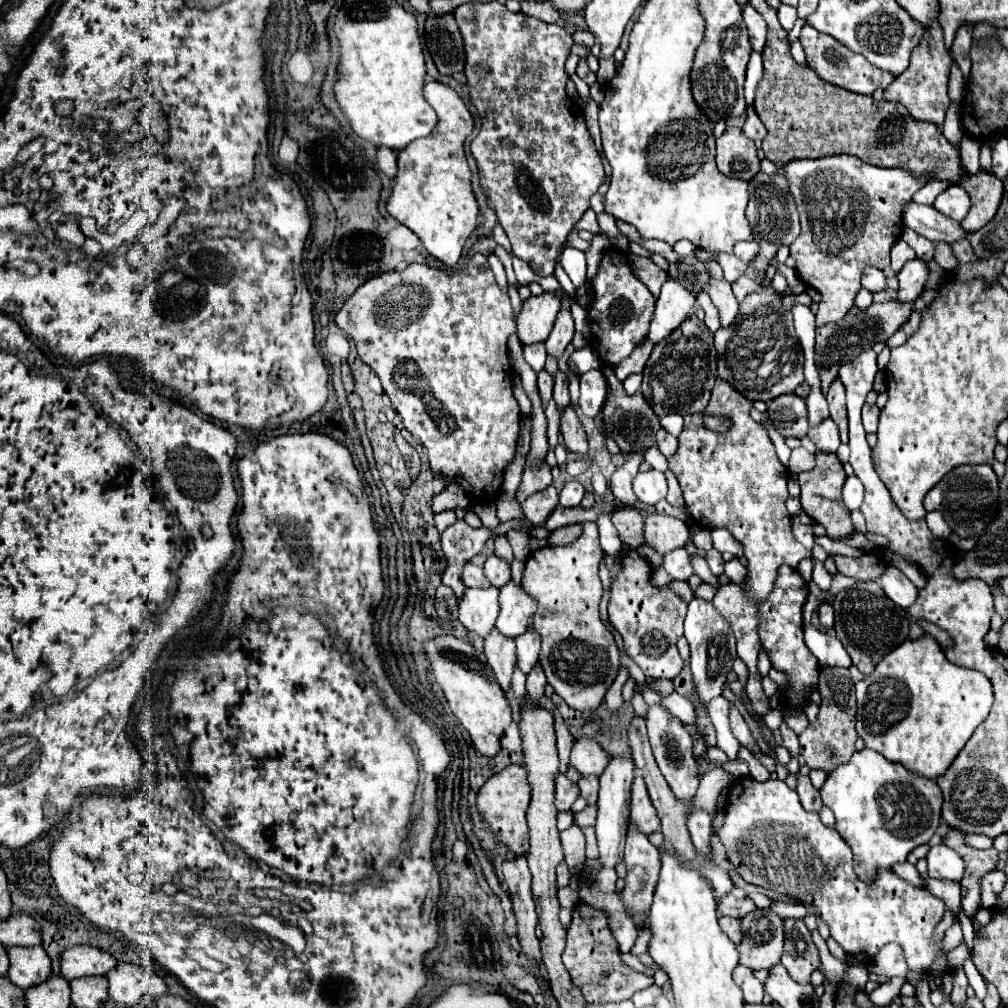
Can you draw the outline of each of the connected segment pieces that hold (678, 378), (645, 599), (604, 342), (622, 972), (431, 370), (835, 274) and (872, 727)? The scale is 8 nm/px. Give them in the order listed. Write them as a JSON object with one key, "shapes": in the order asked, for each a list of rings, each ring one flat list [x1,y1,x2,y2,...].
{"shapes":[[[695,315,687,317,663,343,653,347,653,353,643,369,643,397,663,417,669,413,699,413,707,407,709,393,717,379,717,351,713,345,713,333]],[[635,551,621,559,621,573,613,583,609,601,609,621,623,635,627,655,643,669,649,679,657,679,651,687,663,695,673,691,673,681,683,669,683,659,677,651,677,637,683,635,683,619,687,605,669,589,651,585,651,565]],[[611,249,603,255,597,275,593,277,589,287,591,287,591,305,587,309,587,319,593,337,591,345,595,347,603,363,617,367,647,337,649,321,655,307,655,297,633,275,627,253,617,249]],[[577,903,577,907,573,909,573,921,571,927,567,929,567,947,563,951,563,963,573,983,581,989,587,1003,623,1001,629,999,635,991,653,985,653,977,637,973,621,961,617,941,609,931,605,913,585,903]],[[475,253,463,271,453,271,453,273,447,273,447,271,441,271,441,269,435,269,429,265,413,263,403,271,391,271,391,273,377,275,377,277,369,279,367,283,363,283,345,301,341,311,337,311,337,315,335,315,335,323,341,331,345,331,349,337,353,337,361,361,365,361,381,379,381,385,383,385,385,393,389,395,389,399,393,401,393,405,397,407,397,413,401,415,405,429,421,439,421,443,429,455,431,471,445,475,449,481,457,481,469,495,487,497,487,489,497,489,501,485,505,465,515,455,521,413,519,413,519,405,513,397,513,375,511,375,511,365,509,365,509,357,507,357,507,337,515,331,513,307,511,307,509,295,499,289,495,275,487,263,487,257,481,253]],[[833,155,821,159,797,159,783,165,783,175,789,183,791,197,795,199,799,217,801,217,801,233,791,243,791,257,797,261,799,279,817,289,821,293,819,311,817,311,817,327,827,323,839,323,849,309,855,305,855,295,861,289,861,275,867,267,885,269,889,267,889,249,901,235,901,205,911,199,915,191,919,191,925,181,915,179,909,171,901,169,883,169,863,163,853,155]],[[923,635,917,641,907,639,895,651,887,653,871,675,855,683,857,691,857,735,865,741,867,749,883,753,885,759,903,763,911,773,927,779,937,779,955,761,957,753,969,741,973,731,987,719,993,703,991,681,973,669,953,665,945,659,941,645]]]}

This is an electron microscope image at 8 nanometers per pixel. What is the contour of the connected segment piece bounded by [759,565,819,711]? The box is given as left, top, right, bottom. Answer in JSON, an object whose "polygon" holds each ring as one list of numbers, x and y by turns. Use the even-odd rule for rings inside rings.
{"polygon":[[779,567,777,579,773,585,773,591,767,595,767,599,759,605,759,639,761,647,767,651,771,665,781,671,787,681,783,687,783,703,785,709,803,709,809,701,809,695,817,691,817,677,819,677,819,661,817,657,807,649,803,641,803,619,801,609,809,595,807,583,793,567]]}

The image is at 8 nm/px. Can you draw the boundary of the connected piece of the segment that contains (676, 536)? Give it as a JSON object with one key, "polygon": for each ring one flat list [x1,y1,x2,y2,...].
{"polygon":[[655,513,645,515,645,545,653,547,659,555,683,547,687,539,689,539,689,527,681,519]]}

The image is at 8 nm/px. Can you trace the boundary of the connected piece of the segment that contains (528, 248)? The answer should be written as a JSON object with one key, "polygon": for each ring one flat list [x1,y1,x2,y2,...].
{"polygon":[[469,1,465,5,459,5,455,11,455,21,459,25,459,31,463,35,463,43,465,43,465,75,467,75,467,87,469,87,469,95,471,95,471,103,477,109,479,117,481,117,481,131,479,135,471,141,471,155,477,163,479,169,479,185,485,193,485,197,489,199,491,209,495,211,501,227,505,229,511,247,513,247,513,255,527,261,531,265,531,269,537,275,551,275,553,267,555,267,555,259,557,253,563,249,563,243,567,239,567,235,571,233,571,229,575,227,575,223,581,219,581,215,589,209,589,197,599,189,605,171,601,165,601,157,593,145,593,139,585,127,585,119,583,113,577,105,573,105,567,99,565,93,565,83,567,83,567,75,565,75,565,59,569,55,569,49,573,45,573,39,569,33,565,33,559,25,551,25,551,23,543,23,535,17,527,17,523,13,511,13,507,11,505,5,491,1,491,3,479,3,479,1]]}

